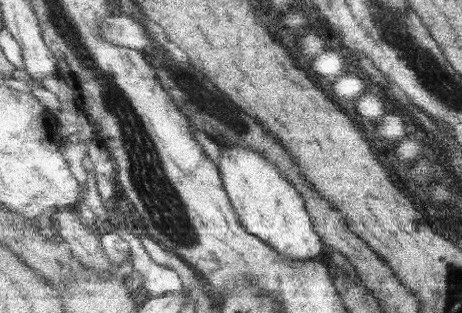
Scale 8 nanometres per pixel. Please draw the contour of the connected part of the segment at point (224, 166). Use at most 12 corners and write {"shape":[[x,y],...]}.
{"shape":[[258,151],[220,172],[251,235],[297,261],[321,255],[303,196]]}

